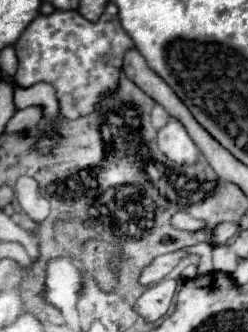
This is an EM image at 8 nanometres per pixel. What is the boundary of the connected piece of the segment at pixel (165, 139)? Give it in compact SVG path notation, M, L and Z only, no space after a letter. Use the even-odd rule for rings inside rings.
M170 119L158 131L158 147L176 165L192 165L196 163L198 153L200 153L194 141L190 141L190 135L186 133L184 125L176 119Z

